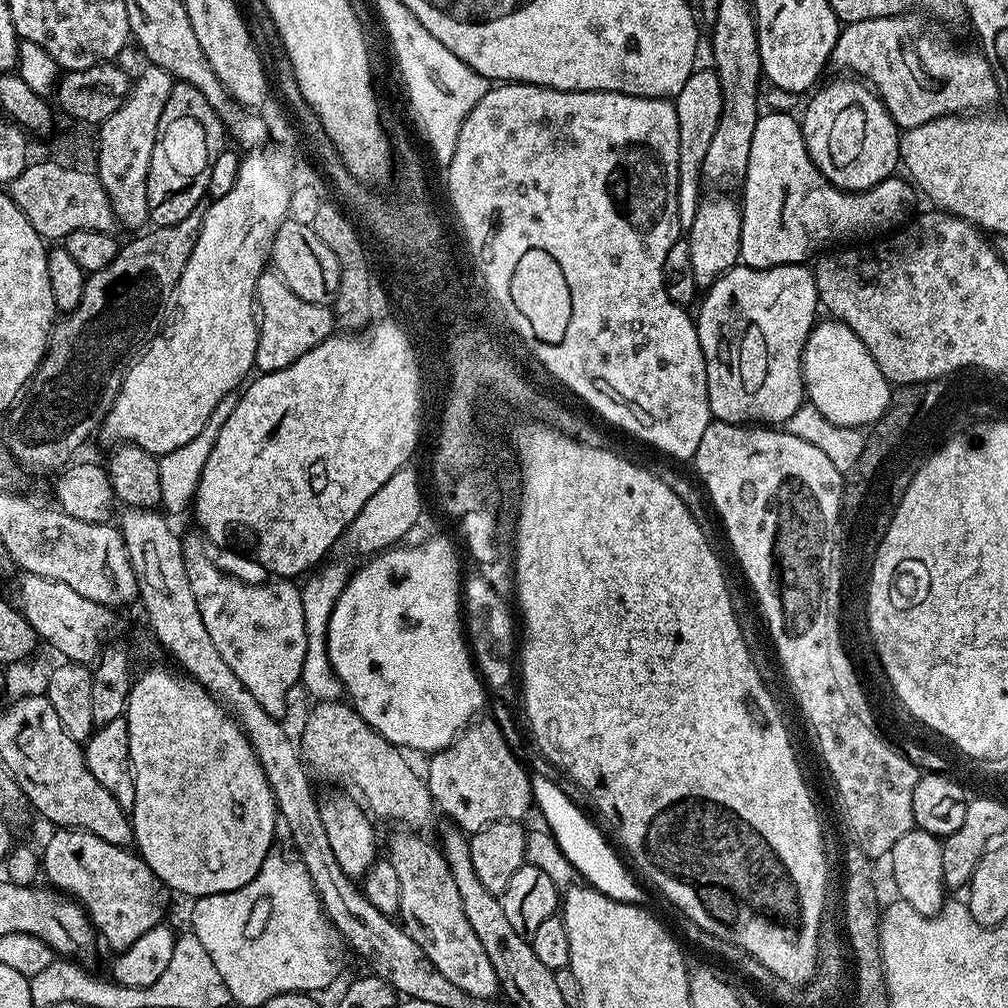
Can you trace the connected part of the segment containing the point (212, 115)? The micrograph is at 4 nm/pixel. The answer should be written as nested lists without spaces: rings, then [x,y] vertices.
[[[173,83],[170,98],[166,98],[166,110],[162,110],[162,118],[158,122],[158,134],[154,142],[154,154],[150,154],[150,174],[146,182],[146,202],[148,203],[148,219],[155,227],[174,226],[194,210],[194,206],[202,203],[208,196],[210,182],[210,166],[214,166],[214,158],[225,151],[226,131],[218,114],[211,109],[210,103],[188,84]]]

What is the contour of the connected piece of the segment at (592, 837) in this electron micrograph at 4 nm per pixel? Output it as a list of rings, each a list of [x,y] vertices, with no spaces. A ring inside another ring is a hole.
[[[535,773],[531,777],[531,782],[533,803],[537,810],[539,808],[544,818],[547,831],[553,835],[564,856],[575,868],[577,875],[611,900],[622,901],[623,904],[643,905],[645,903],[643,890],[634,881],[628,880],[625,866],[589,818],[548,777]]]

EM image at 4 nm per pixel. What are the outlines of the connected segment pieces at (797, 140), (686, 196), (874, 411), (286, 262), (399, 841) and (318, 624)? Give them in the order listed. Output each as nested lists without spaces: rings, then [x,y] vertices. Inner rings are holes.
[[[765,111],[754,126],[754,142],[750,142],[750,166],[742,185],[744,200],[742,199],[739,263],[745,268],[802,264],[811,261],[821,250],[827,249],[828,243],[836,246],[841,242],[864,242],[869,238],[891,233],[917,211],[917,189],[903,175],[901,176],[887,176],[885,180],[866,189],[865,192],[843,192],[841,188],[835,188],[814,166],[804,141],[801,121],[797,117],[795,120],[788,112]]]
[[[693,71],[686,86],[682,86],[682,90],[674,97],[678,114],[678,218],[684,230],[694,222],[694,214],[701,202],[702,192],[696,185],[696,180],[701,179],[700,163],[706,158],[706,146],[710,146],[710,138],[714,138],[714,130],[722,114],[720,79],[716,77],[715,71],[700,71]]]
[[[835,318],[817,323],[804,343],[800,369],[804,375],[807,403],[812,404],[830,422],[847,428],[863,429],[875,424],[892,397],[890,382],[878,370],[866,346],[845,324]]]
[[[285,219],[270,241],[270,264],[298,298],[311,304],[331,305],[340,291],[338,258],[314,234],[311,224]]]
[[[400,830],[392,840],[390,859],[394,871],[398,873],[398,883],[402,885],[402,902],[399,919],[404,931],[418,942],[434,962],[438,974],[450,978],[458,990],[468,992],[471,996],[492,998],[500,992],[500,983],[478,942],[478,934],[470,927],[466,910],[462,910],[462,898],[458,898],[458,885],[454,883],[454,874],[446,862],[443,851],[435,843],[423,840],[423,835],[412,830]]]
[[[325,563],[319,570],[313,571],[303,581],[305,584],[302,584],[300,588],[302,614],[306,622],[306,634],[308,635],[308,649],[302,666],[300,684],[313,696],[311,699],[316,702],[339,700],[345,695],[344,685],[337,678],[328,657],[328,623],[330,622],[330,614],[334,610],[342,590],[348,584],[349,573],[344,572],[344,568],[340,564],[327,564]]]

